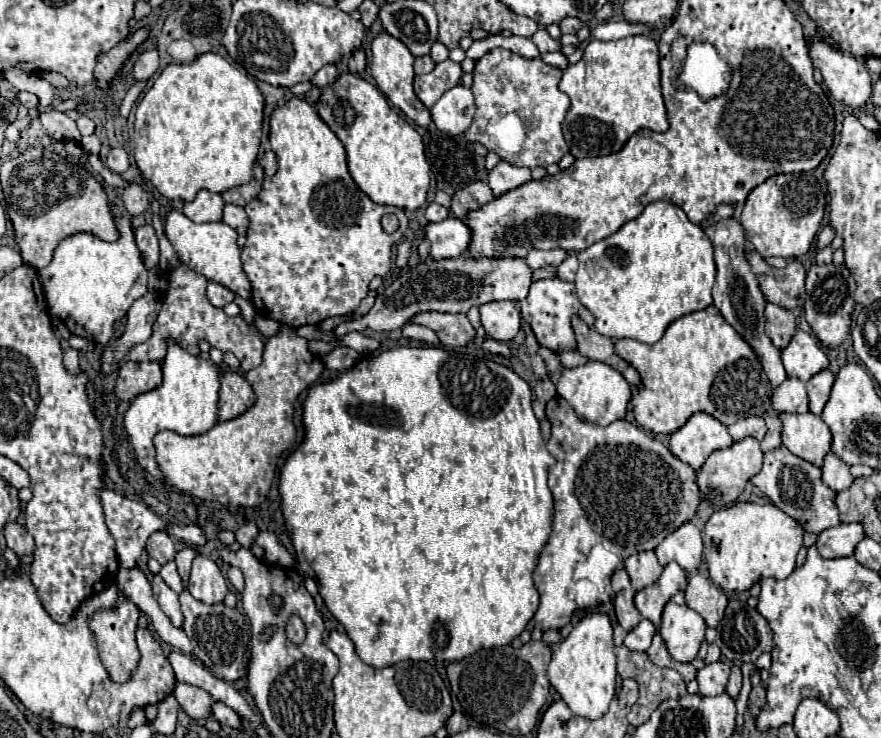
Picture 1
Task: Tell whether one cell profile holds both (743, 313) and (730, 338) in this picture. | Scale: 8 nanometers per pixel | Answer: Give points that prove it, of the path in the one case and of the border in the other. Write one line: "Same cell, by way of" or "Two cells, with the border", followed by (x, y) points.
Two cells, with the border (713, 304), (722, 312), (726, 321), (740, 333), (743, 340), (760, 356), (764, 371), (773, 388)

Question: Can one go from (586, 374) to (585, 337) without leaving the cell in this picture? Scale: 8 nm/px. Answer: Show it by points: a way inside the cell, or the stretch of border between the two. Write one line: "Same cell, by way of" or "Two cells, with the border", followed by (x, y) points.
Two cells, with the border (589, 360), (601, 361), (606, 363), (606, 365), (610, 365), (610, 367), (619, 371), (634, 389)

